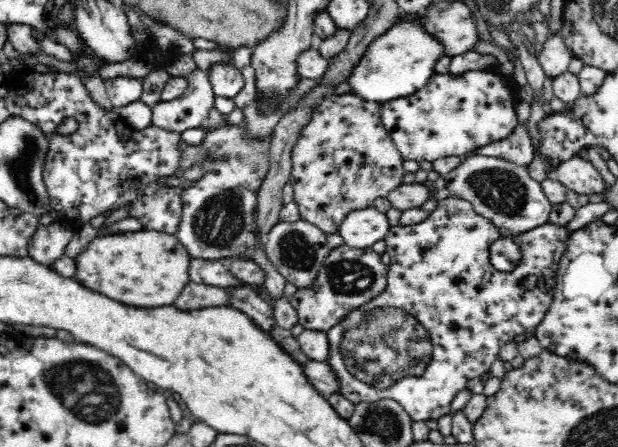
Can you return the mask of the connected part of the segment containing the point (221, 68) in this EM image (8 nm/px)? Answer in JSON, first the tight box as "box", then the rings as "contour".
{"box":[206,59,244,99],"contour":[[[231,59],[211,64],[206,73],[216,96],[234,99],[244,87],[244,74]]]}

